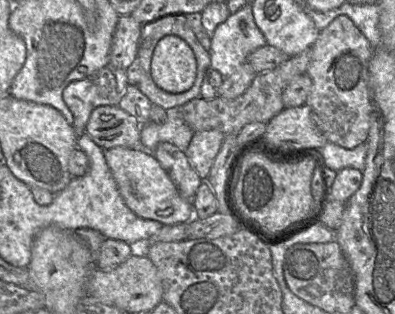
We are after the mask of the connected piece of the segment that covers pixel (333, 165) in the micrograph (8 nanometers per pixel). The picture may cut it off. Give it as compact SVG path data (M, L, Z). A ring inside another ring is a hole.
M367 141L353 149L346 149L332 142L327 142L322 148L317 147L316 149L326 168L333 171L355 168L363 172L365 169L368 151Z

